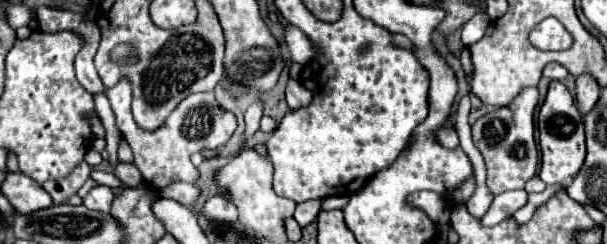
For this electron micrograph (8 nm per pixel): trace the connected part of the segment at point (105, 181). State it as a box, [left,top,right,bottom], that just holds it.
[90,171,126,187]

